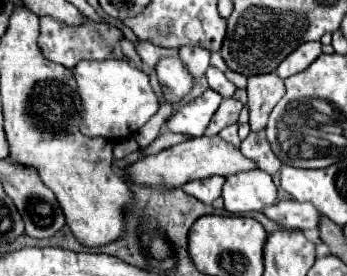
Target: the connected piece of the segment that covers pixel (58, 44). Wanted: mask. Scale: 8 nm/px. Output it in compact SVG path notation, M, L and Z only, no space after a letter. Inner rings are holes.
M51 17L41 19L41 37L39 37L39 49L45 55L45 59L59 63L67 69L73 69L81 59L93 59L103 61L113 55L113 51L119 47L119 41L123 39L123 33L109 23L93 23L87 19L83 27L77 29L65 29L59 21L53 21Z

